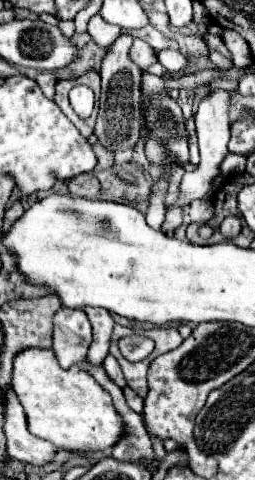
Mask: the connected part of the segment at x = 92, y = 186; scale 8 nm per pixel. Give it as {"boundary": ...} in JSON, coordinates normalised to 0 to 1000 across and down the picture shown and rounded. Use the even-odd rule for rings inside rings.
{"boundary":[[[329,360],[329,365],[298,365],[275,377],[275,402],[298,410],[337,410],[337,415],[384,415],[400,394],[392,394],[392,377],[361,365],[361,360]]]}

